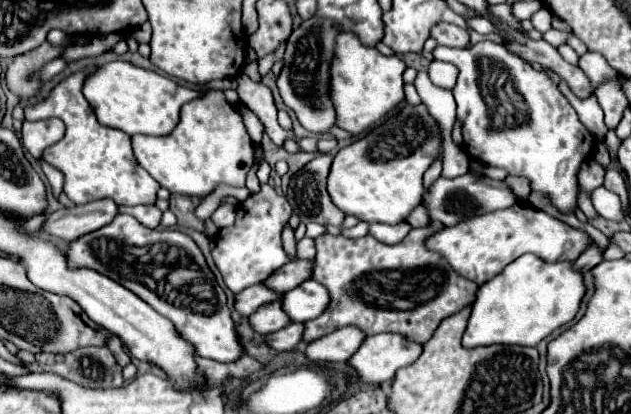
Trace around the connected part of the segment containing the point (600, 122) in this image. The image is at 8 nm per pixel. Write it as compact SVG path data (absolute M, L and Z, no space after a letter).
M560 79L558 89L570 99L570 103L574 105L574 109L576 109L580 121L582 121L596 137L604 137L606 131L608 131L608 127L604 125L604 111L602 111L602 107L600 107L596 95L592 93L588 99L578 99L578 97L568 89L568 85L566 85L564 79Z

